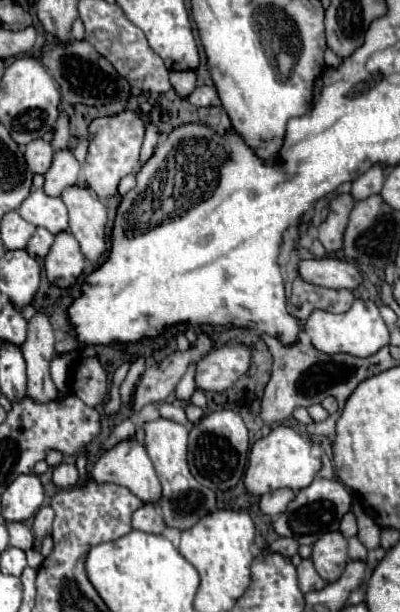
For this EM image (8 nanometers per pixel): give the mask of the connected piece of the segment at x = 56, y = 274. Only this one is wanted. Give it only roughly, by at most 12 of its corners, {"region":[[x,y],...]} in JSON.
{"region":[[72,232],[54,236],[44,260],[48,280],[72,286],[84,256]]}

